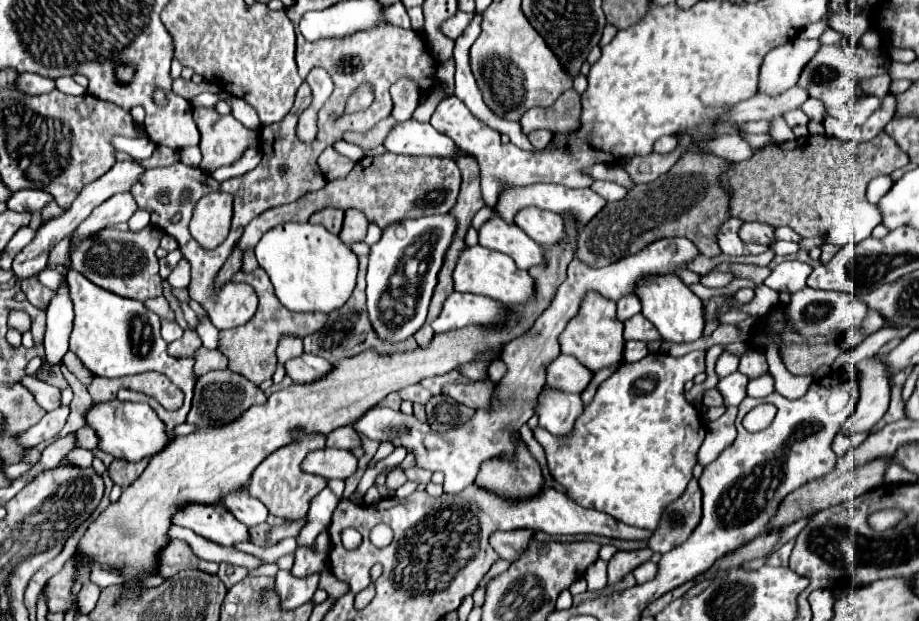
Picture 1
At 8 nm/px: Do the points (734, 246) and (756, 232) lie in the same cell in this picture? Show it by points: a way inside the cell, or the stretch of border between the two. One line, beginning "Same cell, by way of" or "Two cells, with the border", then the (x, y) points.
Two cells, with the border (745, 222), (744, 225), (742, 225), (742, 228), (740, 229), (739, 238), (742, 239), (742, 241), (745, 241), (749, 244), (762, 244), (769, 246)

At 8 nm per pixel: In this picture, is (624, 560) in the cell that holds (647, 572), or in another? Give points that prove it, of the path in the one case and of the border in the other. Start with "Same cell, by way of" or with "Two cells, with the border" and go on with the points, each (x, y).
Two cells, with the border (632, 574), (636, 570), (636, 567), (639, 567), (641, 564), (651, 561)

